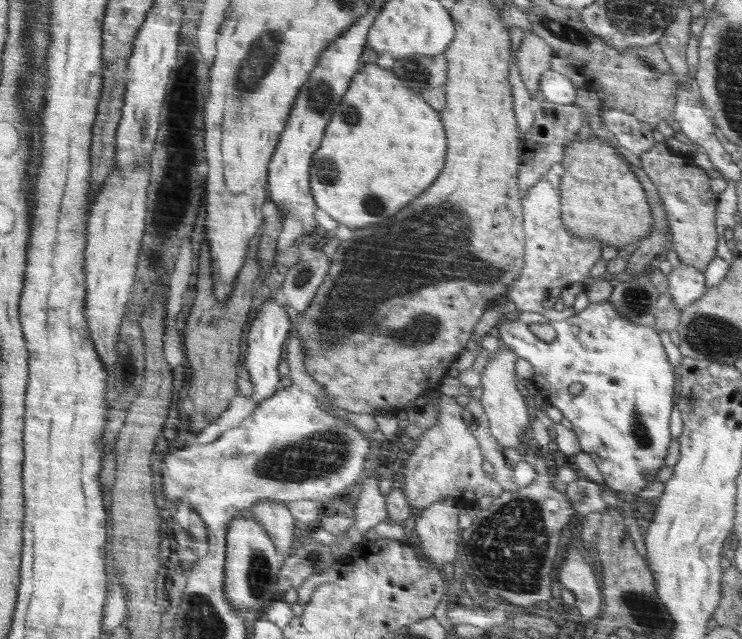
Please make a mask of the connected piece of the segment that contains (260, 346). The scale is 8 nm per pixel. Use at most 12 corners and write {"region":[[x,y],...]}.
{"region":[[278,296],[250,322],[245,364],[256,405],[278,388],[290,316]]}

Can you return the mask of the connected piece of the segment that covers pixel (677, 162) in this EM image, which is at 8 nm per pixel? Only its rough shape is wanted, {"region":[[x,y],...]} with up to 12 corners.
{"region":[[655,141],[639,159],[684,265],[718,244],[719,194],[702,157]]}

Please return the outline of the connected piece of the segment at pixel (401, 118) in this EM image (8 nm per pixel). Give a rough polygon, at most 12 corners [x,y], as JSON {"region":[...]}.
{"region":[[372,63],[333,112],[309,177],[350,229],[438,178],[436,110]]}

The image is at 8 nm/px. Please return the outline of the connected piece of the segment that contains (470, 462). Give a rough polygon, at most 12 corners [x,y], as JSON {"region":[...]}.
{"region":[[462,408],[438,420],[404,459],[412,514],[448,497],[466,506],[504,491],[484,474]]}

